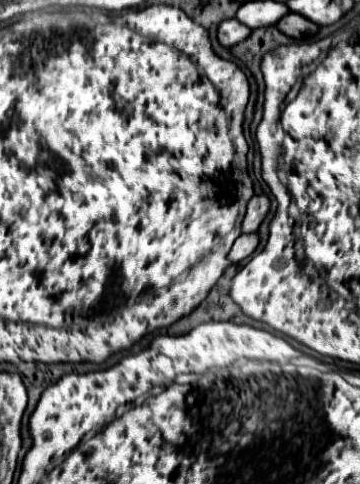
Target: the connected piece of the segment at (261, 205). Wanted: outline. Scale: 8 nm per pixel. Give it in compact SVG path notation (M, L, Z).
M256 195L250 199L248 203L248 209L246 209L246 217L242 221L242 233L254 233L258 231L262 219L266 217L270 209L270 201L266 195Z

